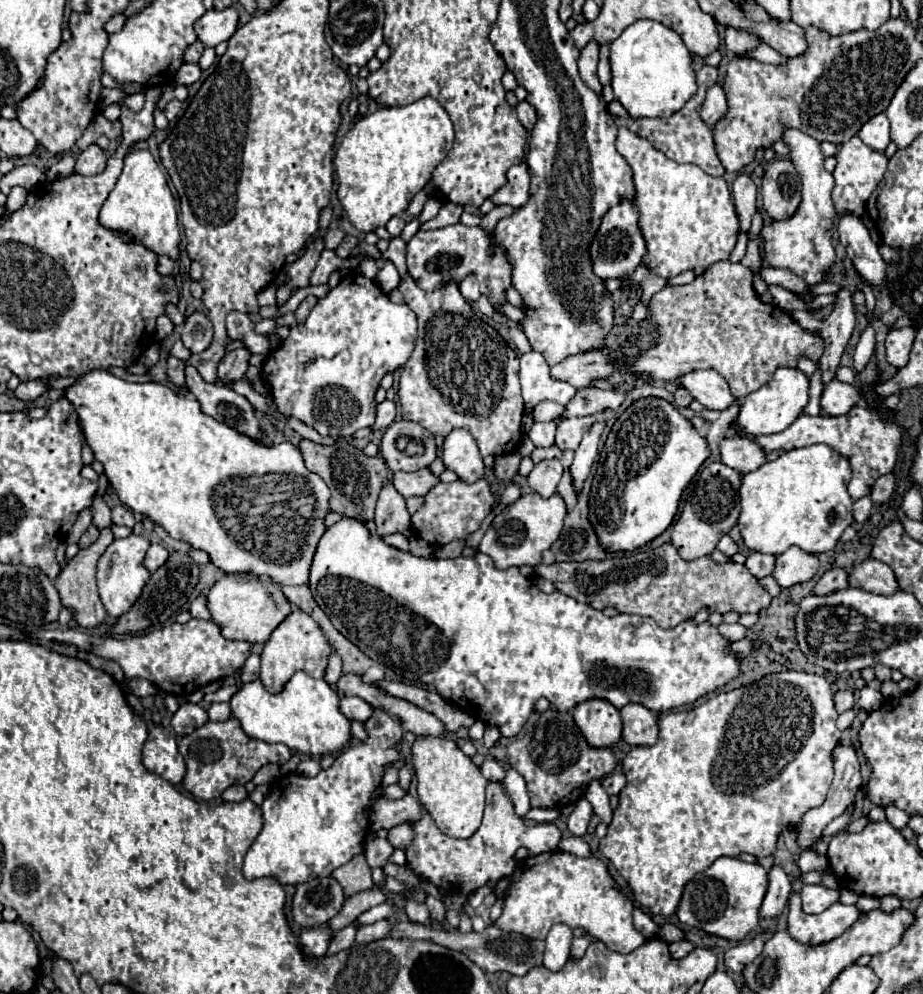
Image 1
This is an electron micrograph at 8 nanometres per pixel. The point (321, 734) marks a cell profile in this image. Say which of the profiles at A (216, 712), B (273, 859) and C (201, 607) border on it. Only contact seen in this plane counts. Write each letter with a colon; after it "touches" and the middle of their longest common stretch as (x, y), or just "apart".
A: touches (231, 709)
B: touches (346, 746)
C: apart

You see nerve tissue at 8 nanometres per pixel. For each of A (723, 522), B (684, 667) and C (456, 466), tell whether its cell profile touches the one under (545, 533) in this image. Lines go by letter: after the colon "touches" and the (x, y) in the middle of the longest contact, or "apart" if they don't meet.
A: apart
B: touches (493, 562)
C: apart

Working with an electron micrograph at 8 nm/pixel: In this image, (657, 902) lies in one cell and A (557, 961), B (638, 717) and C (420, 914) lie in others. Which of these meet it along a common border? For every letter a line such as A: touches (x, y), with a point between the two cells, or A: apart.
A: apart
B: touches (657, 736)
C: apart

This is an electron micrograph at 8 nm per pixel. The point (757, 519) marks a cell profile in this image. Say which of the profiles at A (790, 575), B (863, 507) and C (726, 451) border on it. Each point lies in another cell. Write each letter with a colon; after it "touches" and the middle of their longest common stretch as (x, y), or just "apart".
A: touches (801, 549)
B: touches (852, 512)
C: touches (755, 469)

